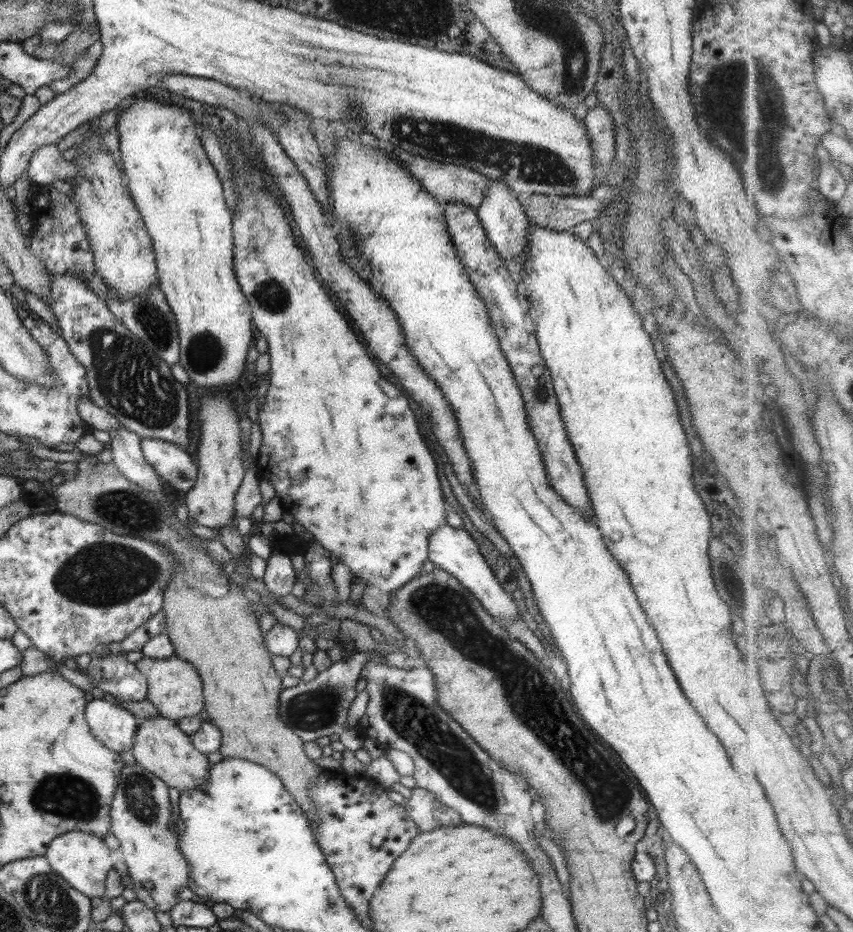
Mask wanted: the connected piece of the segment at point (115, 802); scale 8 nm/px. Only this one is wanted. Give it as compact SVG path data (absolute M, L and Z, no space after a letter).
M139 762L125 764L118 788L110 801L111 832L118 838L138 900L152 910L168 912L180 901L179 890L187 885L190 867L178 846L177 826L172 828L169 786Z

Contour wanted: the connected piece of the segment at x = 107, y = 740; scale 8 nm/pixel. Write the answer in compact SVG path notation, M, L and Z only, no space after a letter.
M102 699L87 702L85 720L91 734L114 752L131 750L140 724L131 712Z

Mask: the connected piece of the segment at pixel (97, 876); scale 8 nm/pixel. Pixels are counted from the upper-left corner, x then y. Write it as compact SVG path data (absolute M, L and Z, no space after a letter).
M70 831L54 837L44 856L50 868L62 876L70 886L86 896L103 898L108 872L113 868L110 851L104 839L99 836L86 831Z

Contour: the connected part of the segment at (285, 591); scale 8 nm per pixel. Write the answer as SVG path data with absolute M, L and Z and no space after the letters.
M272 550L267 558L267 567L262 580L272 599L288 596L296 583L297 574L290 557L282 552Z

